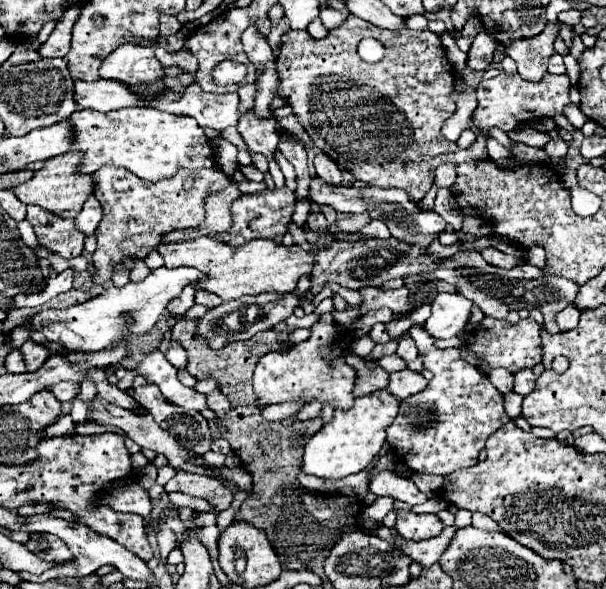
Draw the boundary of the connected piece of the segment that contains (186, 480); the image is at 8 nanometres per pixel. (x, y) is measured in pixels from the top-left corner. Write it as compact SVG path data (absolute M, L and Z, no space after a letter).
M178 471L168 483L166 483L166 493L178 491L186 493L190 497L200 497L216 507L216 511L224 511L232 505L234 493L226 485L222 485L218 479L212 479L208 475L196 475L196 473L182 473Z

